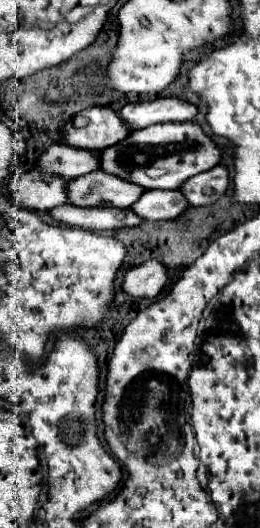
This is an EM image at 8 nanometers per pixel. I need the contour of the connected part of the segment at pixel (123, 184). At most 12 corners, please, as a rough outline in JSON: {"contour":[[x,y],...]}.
{"contour":[[103,170],[69,182],[79,206],[129,208],[143,186]]}

